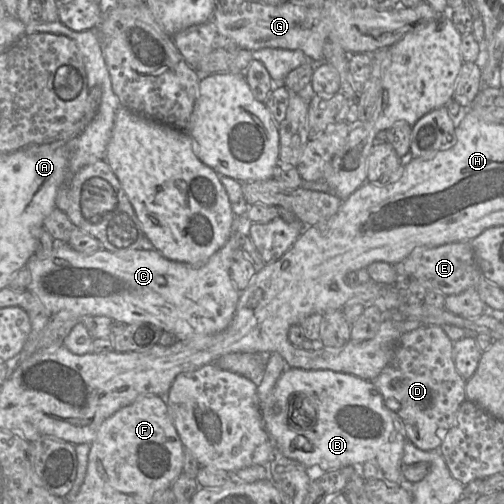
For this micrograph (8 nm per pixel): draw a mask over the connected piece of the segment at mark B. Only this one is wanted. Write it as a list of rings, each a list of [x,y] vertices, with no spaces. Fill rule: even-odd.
[[[287,368],[261,405],[261,413],[275,447],[307,469],[327,472],[372,462],[377,464],[386,480],[399,484],[406,481],[402,475],[407,440],[404,426],[398,415],[388,409],[382,394],[371,381],[332,370]],[[296,393],[309,397],[316,410],[316,423],[311,428],[300,428],[288,415],[290,400]]]

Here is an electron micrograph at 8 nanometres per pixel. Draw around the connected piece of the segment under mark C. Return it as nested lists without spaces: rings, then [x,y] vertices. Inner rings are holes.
[[[235,232],[234,234],[231,234],[224,246],[219,249],[215,254],[213,254],[207,261],[200,265],[190,265],[183,262],[169,260],[165,258],[156,249],[143,250],[139,248],[122,253],[114,253],[104,248],[101,248],[92,253],[83,253],[74,250],[65,242],[55,242],[54,240],[54,249],[49,257],[47,257],[46,259],[38,259],[32,256],[28,261],[26,267],[31,273],[31,282],[29,284],[29,290],[39,298],[39,300],[42,302],[42,304],[51,316],[54,316],[60,312],[68,312],[79,319],[82,319],[85,316],[107,316],[113,321],[121,321],[125,324],[136,322],[149,322],[161,328],[164,332],[173,333],[178,338],[178,340],[189,339],[197,335],[211,335],[226,329],[232,322],[233,317],[235,315],[241,291],[236,288],[231,279],[230,261],[233,252],[237,249],[242,249],[242,238],[243,234],[241,232]]]

